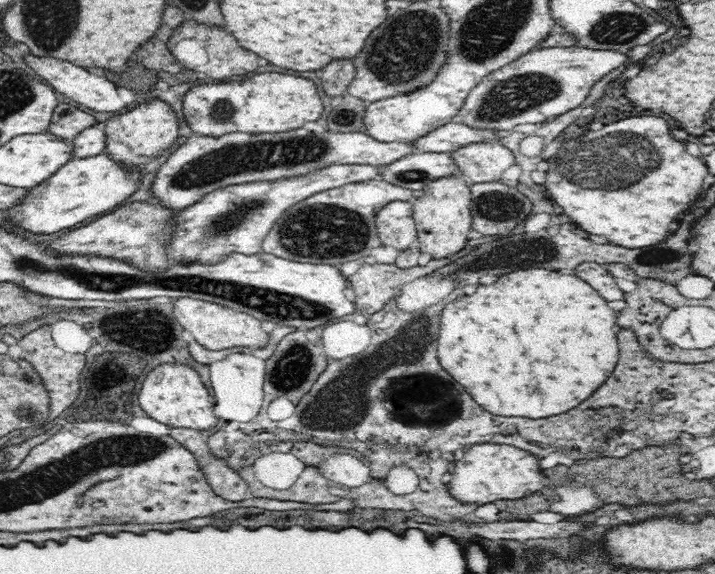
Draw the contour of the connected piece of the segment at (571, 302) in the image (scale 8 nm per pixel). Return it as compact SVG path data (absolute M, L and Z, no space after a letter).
M527 268L498 276L494 284L478 285L476 286L476 294L463 294L458 297L458 300L446 304L443 308L439 324L440 338L438 338L437 350L440 365L450 376L454 376L454 380L458 380L466 388L466 392L470 393L472 399L476 400L483 410L488 410L494 415L508 418L541 419L572 410L582 400L586 400L600 384L606 382L619 361L619 344L616 333L617 312L608 307L607 300L596 289L592 288L592 285L575 274L562 274L560 271L546 268Z

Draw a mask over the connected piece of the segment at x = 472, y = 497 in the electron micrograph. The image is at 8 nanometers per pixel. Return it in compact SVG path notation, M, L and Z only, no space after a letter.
M496 443L474 444L461 460L453 463L452 479L448 486L453 497L464 504L486 504L497 500L514 500L540 490L549 478L540 469L540 459L533 453L516 446Z

